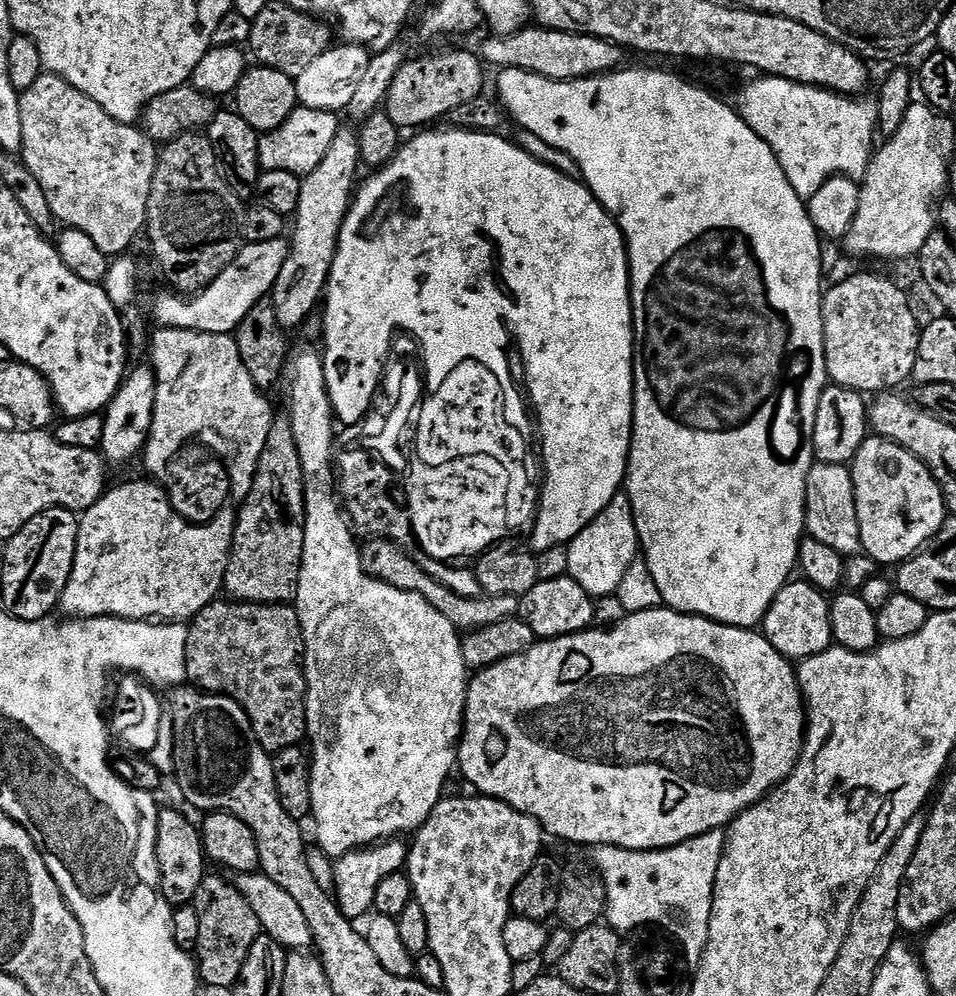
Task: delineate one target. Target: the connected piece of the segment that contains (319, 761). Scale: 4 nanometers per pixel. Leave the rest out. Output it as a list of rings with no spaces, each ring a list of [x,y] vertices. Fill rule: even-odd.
[[[312,348],[302,349],[297,356],[295,353],[290,360],[290,375],[287,380],[288,412],[286,412],[286,418],[292,427],[294,446],[298,446],[298,458],[302,462],[304,471],[304,553],[302,554],[302,570],[298,578],[294,607],[304,635],[304,673],[308,683],[306,740],[307,743],[312,743],[312,748],[310,747],[312,762],[311,819],[316,820],[315,843],[327,856],[339,858],[358,848],[366,848],[386,840],[403,837],[405,835],[403,832],[415,833],[428,821],[430,814],[445,795],[444,783],[447,782],[448,775],[454,772],[458,764],[458,745],[464,730],[464,702],[468,693],[470,669],[462,658],[461,633],[450,622],[450,618],[438,614],[438,610],[434,610],[434,606],[430,606],[430,602],[426,602],[426,598],[422,598],[422,594],[414,594],[410,590],[398,590],[398,586],[390,586],[386,582],[375,580],[362,566],[360,544],[358,540],[355,540],[357,537],[354,535],[353,525],[342,504],[336,501],[336,488],[332,485],[334,453],[338,447],[338,439],[336,440],[338,424],[334,419],[330,394],[326,390],[323,355],[317,349],[315,352]]]

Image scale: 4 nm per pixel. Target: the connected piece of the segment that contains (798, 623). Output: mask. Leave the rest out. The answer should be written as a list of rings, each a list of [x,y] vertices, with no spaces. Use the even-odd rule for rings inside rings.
[[[803,578],[793,579],[774,598],[770,610],[762,621],[762,634],[782,655],[793,662],[822,654],[833,647],[830,600],[819,588]]]

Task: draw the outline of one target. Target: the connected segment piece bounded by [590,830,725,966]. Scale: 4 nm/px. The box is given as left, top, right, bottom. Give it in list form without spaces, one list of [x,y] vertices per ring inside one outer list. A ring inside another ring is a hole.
[[[713,830],[673,848],[658,848],[654,852],[635,852],[615,848],[612,844],[593,847],[591,863],[596,865],[606,882],[608,927],[627,934],[643,924],[657,924],[676,935],[675,943],[682,949],[689,965],[699,964],[708,941],[714,882],[718,862],[722,862],[724,838],[723,831]]]

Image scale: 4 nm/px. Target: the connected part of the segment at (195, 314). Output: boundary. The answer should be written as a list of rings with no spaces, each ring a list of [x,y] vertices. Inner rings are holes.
[[[284,238],[244,244],[234,262],[230,262],[230,266],[226,266],[226,270],[222,270],[222,274],[200,292],[187,298],[172,290],[162,293],[152,308],[156,315],[155,323],[162,328],[189,328],[210,334],[235,333],[242,318],[246,318],[252,307],[271,293],[274,282],[278,282],[278,274],[282,274],[282,266],[286,266],[288,245],[289,241]]]

